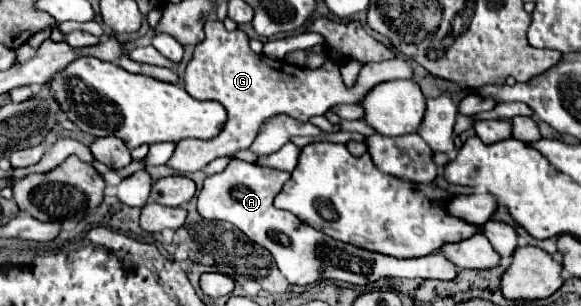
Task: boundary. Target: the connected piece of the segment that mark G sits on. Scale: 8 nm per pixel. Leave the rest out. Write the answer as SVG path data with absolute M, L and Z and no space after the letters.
M209 19L205 23L205 39L195 45L193 57L185 69L185 91L195 99L215 99L221 101L227 109L227 123L223 131L211 141L199 139L185 139L175 145L167 167L175 169L177 173L195 173L205 169L213 159L223 155L235 155L241 149L247 149L259 125L279 113L287 113L299 121L307 121L313 115L325 115L327 109L339 103L357 103L371 87L391 79L411 79L411 67L403 59L391 59L383 63L367 63L355 85L347 87L343 83L339 65L327 59L321 67L297 67L289 65L287 61L273 61L265 55L257 55L249 47L249 37L241 29L227 31L221 21Z

